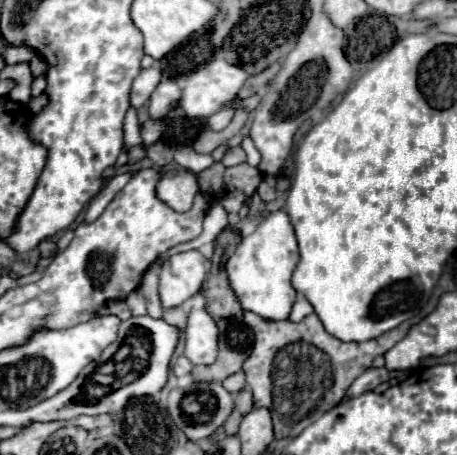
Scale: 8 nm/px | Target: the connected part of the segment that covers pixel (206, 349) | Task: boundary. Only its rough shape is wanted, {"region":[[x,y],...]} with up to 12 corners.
{"region":[[192,309],[184,357],[210,365],[218,355],[218,327],[206,309]]}

